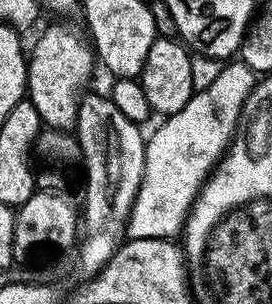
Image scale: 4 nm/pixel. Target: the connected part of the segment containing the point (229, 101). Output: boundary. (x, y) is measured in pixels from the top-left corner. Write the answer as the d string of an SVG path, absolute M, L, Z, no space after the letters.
M230 60L226 66L206 87L195 89L194 94L180 108L180 112L163 117L162 122L154 130L154 135L146 138L146 159L142 182L134 195L134 203L130 205L130 221L126 223L126 232L130 238L168 238L183 233L186 215L189 214L194 199L202 190L215 166L222 161L223 154L235 141L234 129L238 126L242 114L246 110L246 101L256 85L256 75L241 60Z

